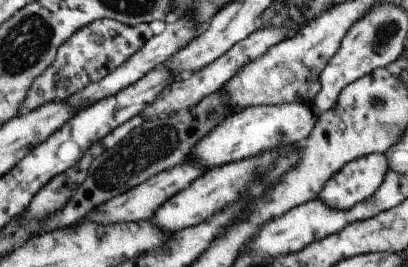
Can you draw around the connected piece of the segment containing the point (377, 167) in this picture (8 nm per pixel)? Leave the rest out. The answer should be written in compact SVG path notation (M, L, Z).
M370 153L347 162L332 178L328 177L318 198L331 209L348 210L376 192L388 170L386 157Z

